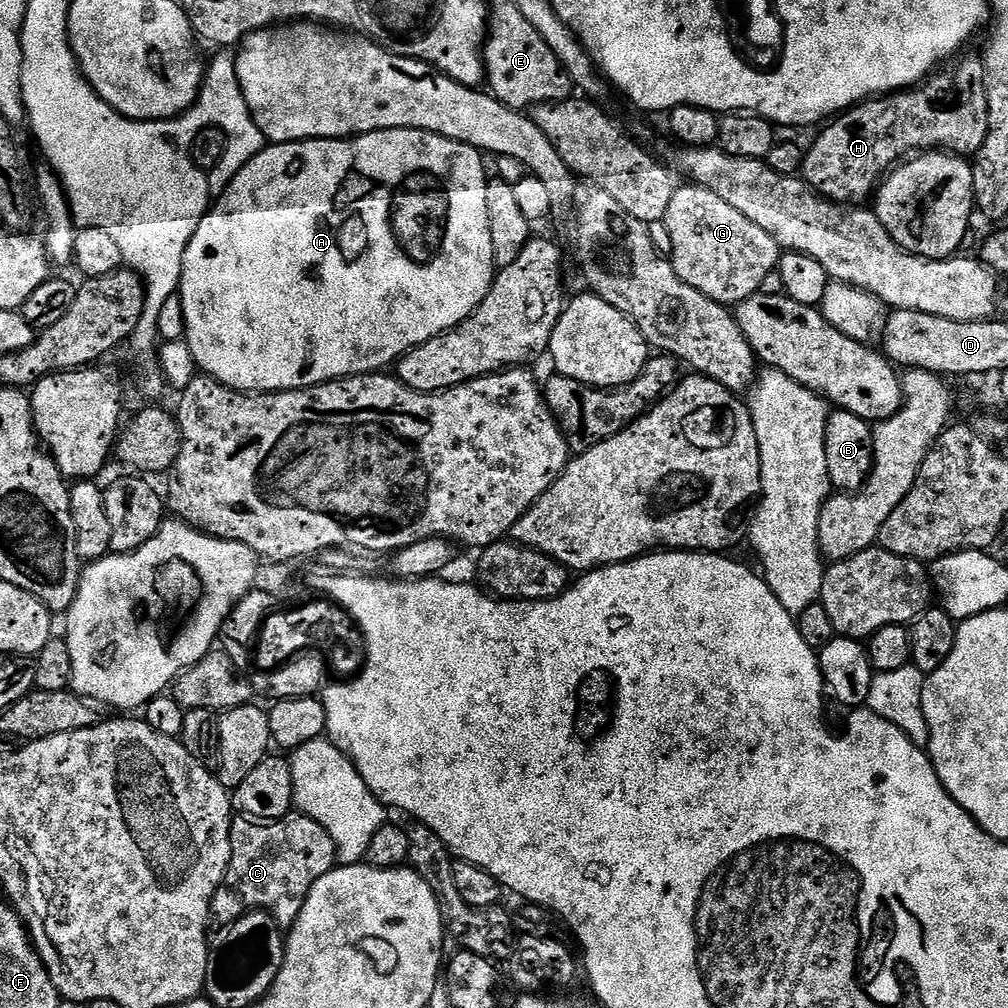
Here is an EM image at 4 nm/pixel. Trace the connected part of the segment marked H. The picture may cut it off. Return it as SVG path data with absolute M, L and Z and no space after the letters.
M980 58L959 60L949 63L917 87L863 100L855 108L839 113L827 125L829 128L812 145L807 145L802 169L804 181L820 196L833 200L835 204L864 206L873 199L888 173L913 154L943 150L965 158L975 157L982 142L986 142L988 133L984 61Z

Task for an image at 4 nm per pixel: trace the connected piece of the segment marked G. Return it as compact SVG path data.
M685 183L686 186L677 187L673 200L670 202L670 210L666 210L663 220L666 222L666 230L670 230L674 250L670 257L674 270L686 286L694 286L706 298L714 298L714 302L725 306L741 304L746 298L757 295L760 292L762 282L766 282L766 274L777 271L782 255L782 249L762 226L750 222L750 218L744 217L739 210L734 210L730 202L718 198L714 190L703 188L701 184Z

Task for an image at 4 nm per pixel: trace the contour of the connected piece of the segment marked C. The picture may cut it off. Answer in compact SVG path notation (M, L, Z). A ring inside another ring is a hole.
M289 814L271 822L233 815L230 862L224 881L212 899L211 919L227 926L247 912L268 912L287 930L298 918L314 882L337 864L336 847L330 834L306 815Z

